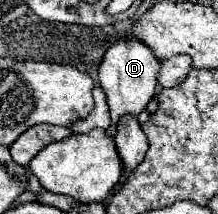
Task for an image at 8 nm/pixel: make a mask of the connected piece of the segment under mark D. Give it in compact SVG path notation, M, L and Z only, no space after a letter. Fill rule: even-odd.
M129 39L129 41L115 41L113 45L109 45L99 65L99 85L107 93L107 105L111 113L111 127L105 129L109 137L117 133L117 125L123 115L137 117L147 107L147 103L153 99L155 87L157 87L159 65L161 63L155 59L153 51L147 49L147 45L143 45L141 41Z

